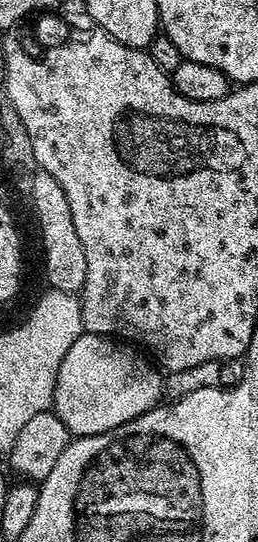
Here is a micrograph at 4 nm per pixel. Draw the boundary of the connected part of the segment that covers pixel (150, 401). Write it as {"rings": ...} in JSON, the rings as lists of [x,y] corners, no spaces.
{"rings":[[[84,332],[74,339],[74,347],[66,351],[66,359],[58,367],[52,396],[52,409],[66,423],[69,434],[89,437],[109,433],[161,404],[164,393],[161,370],[149,364],[139,352],[131,351],[136,352],[127,344],[98,333]]]}

